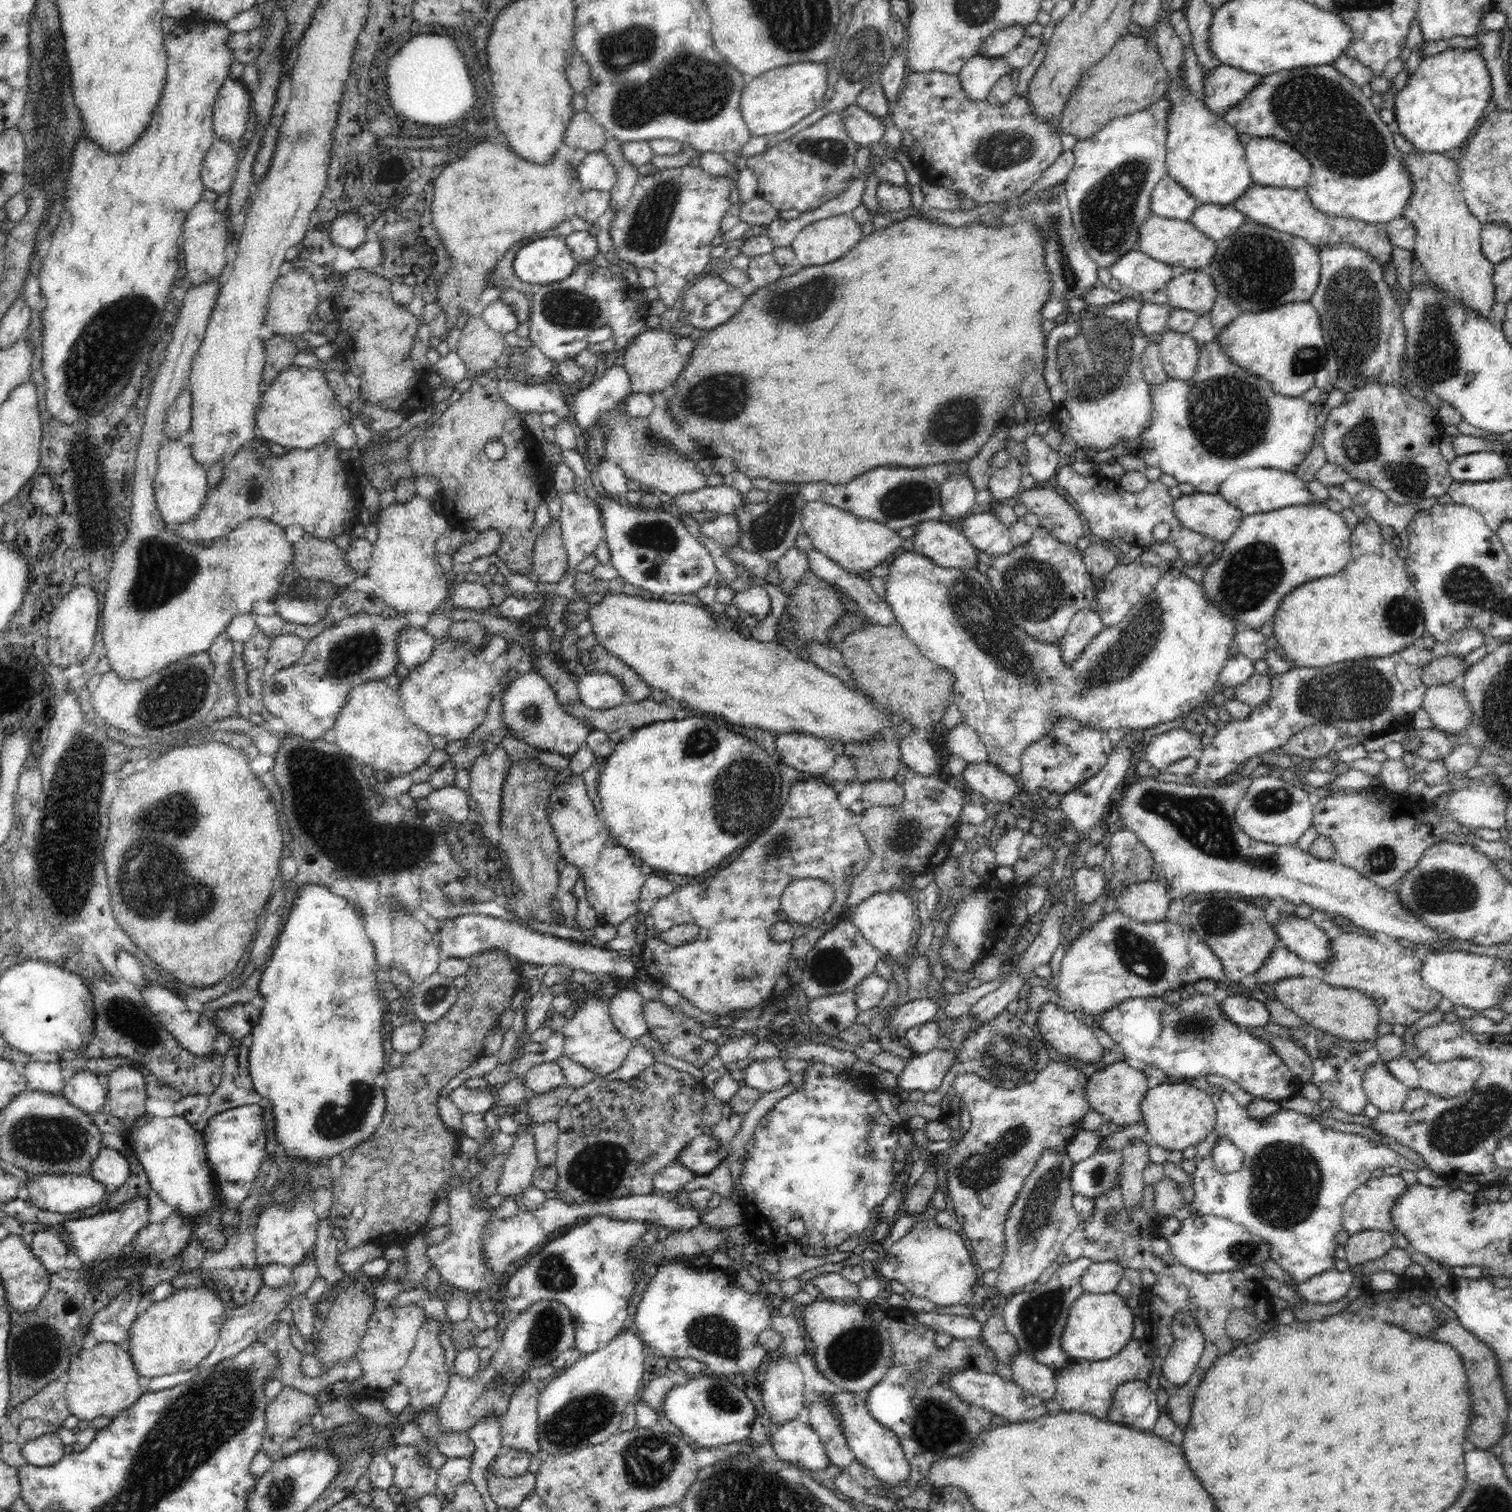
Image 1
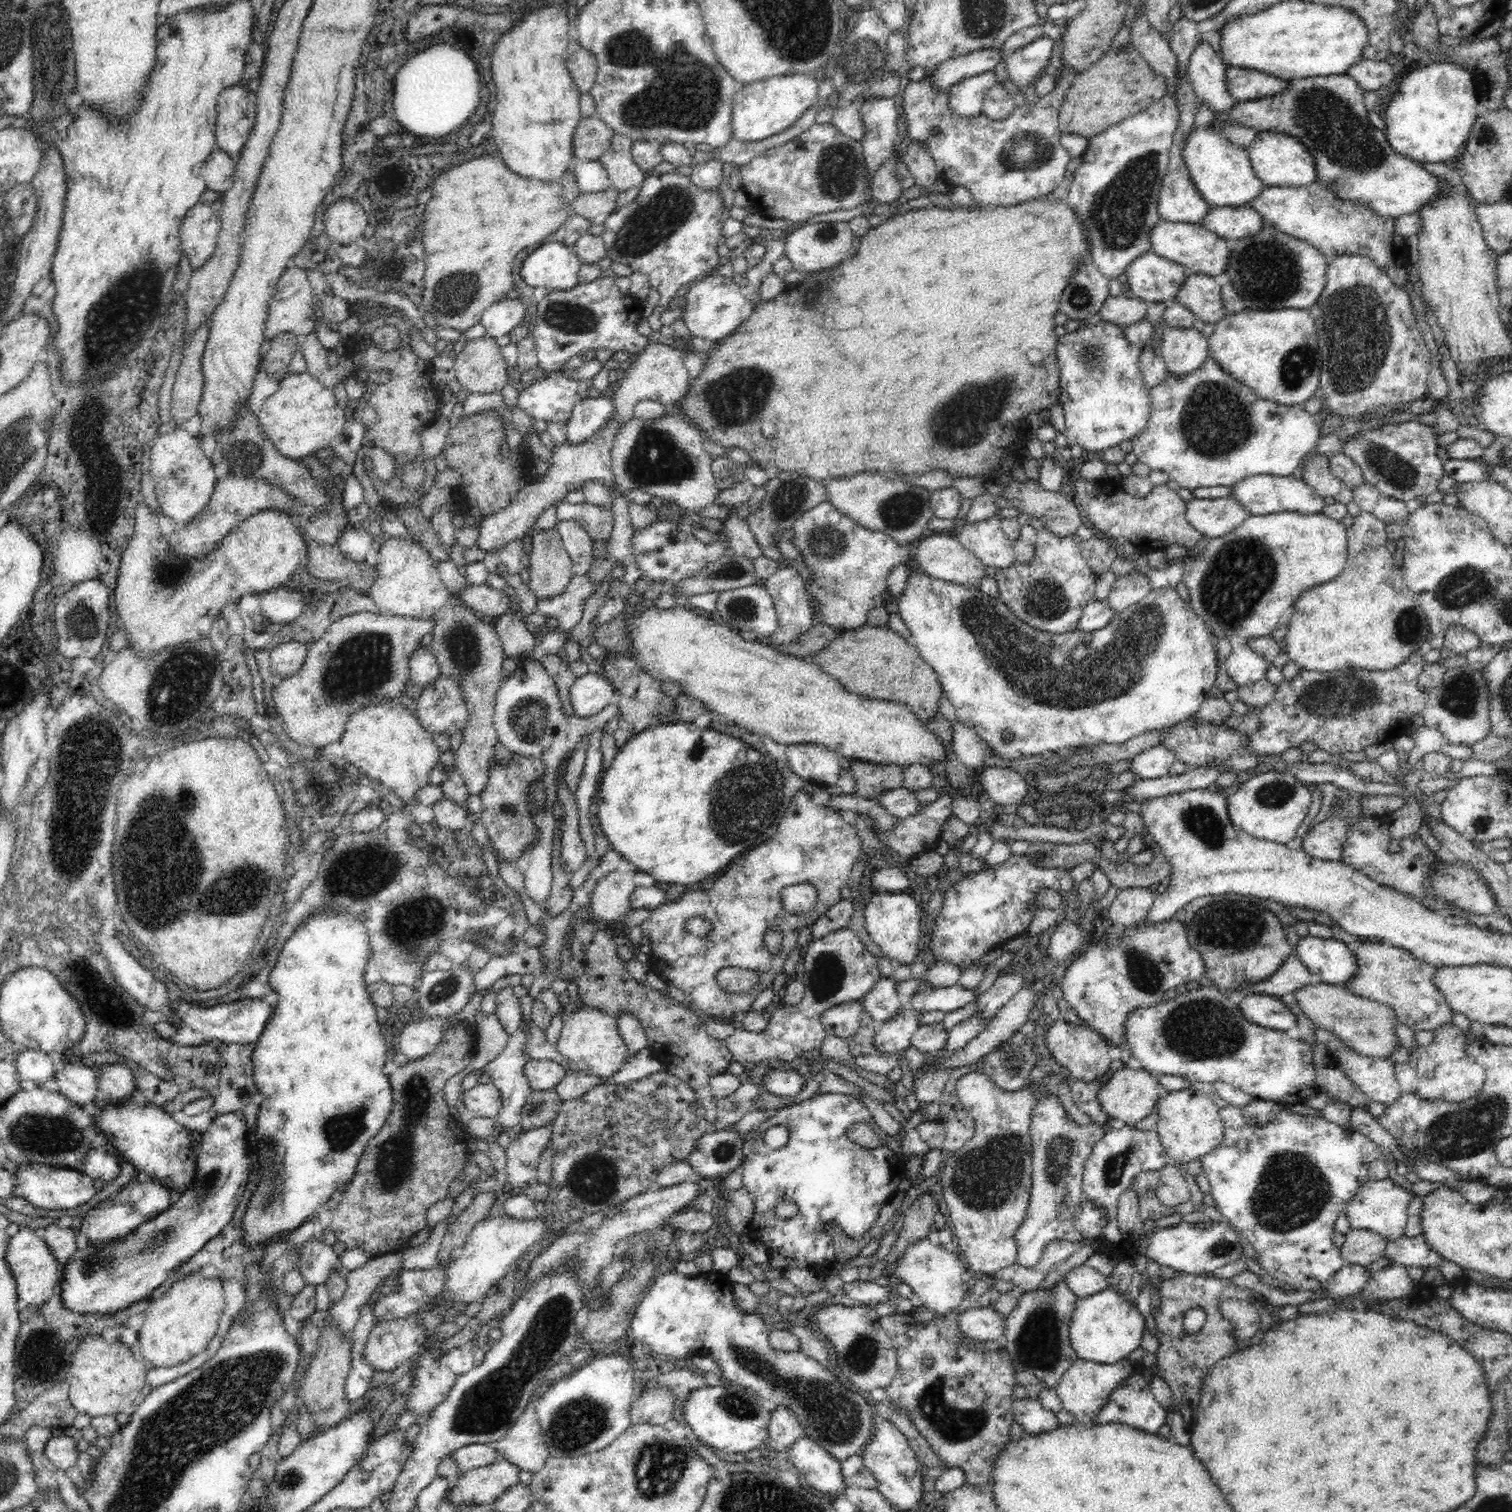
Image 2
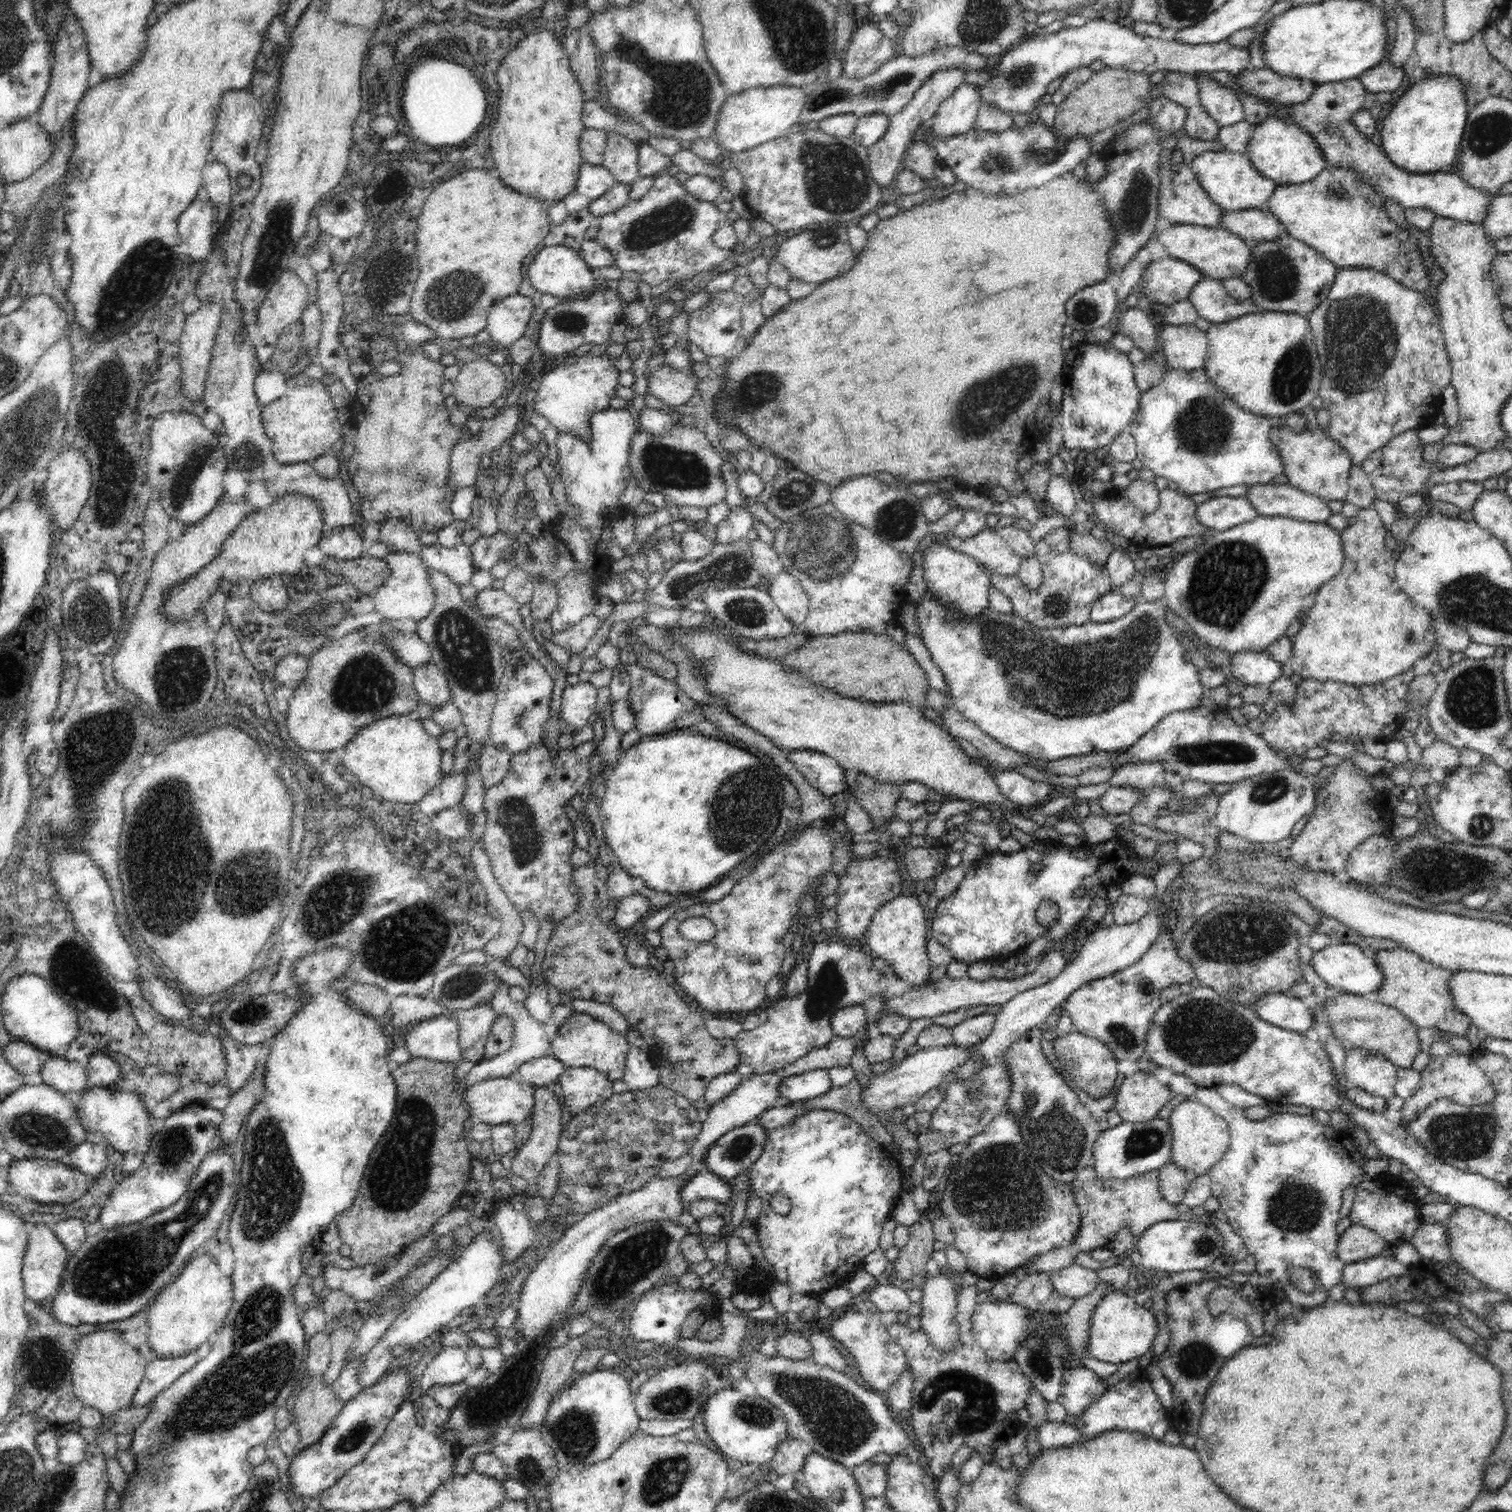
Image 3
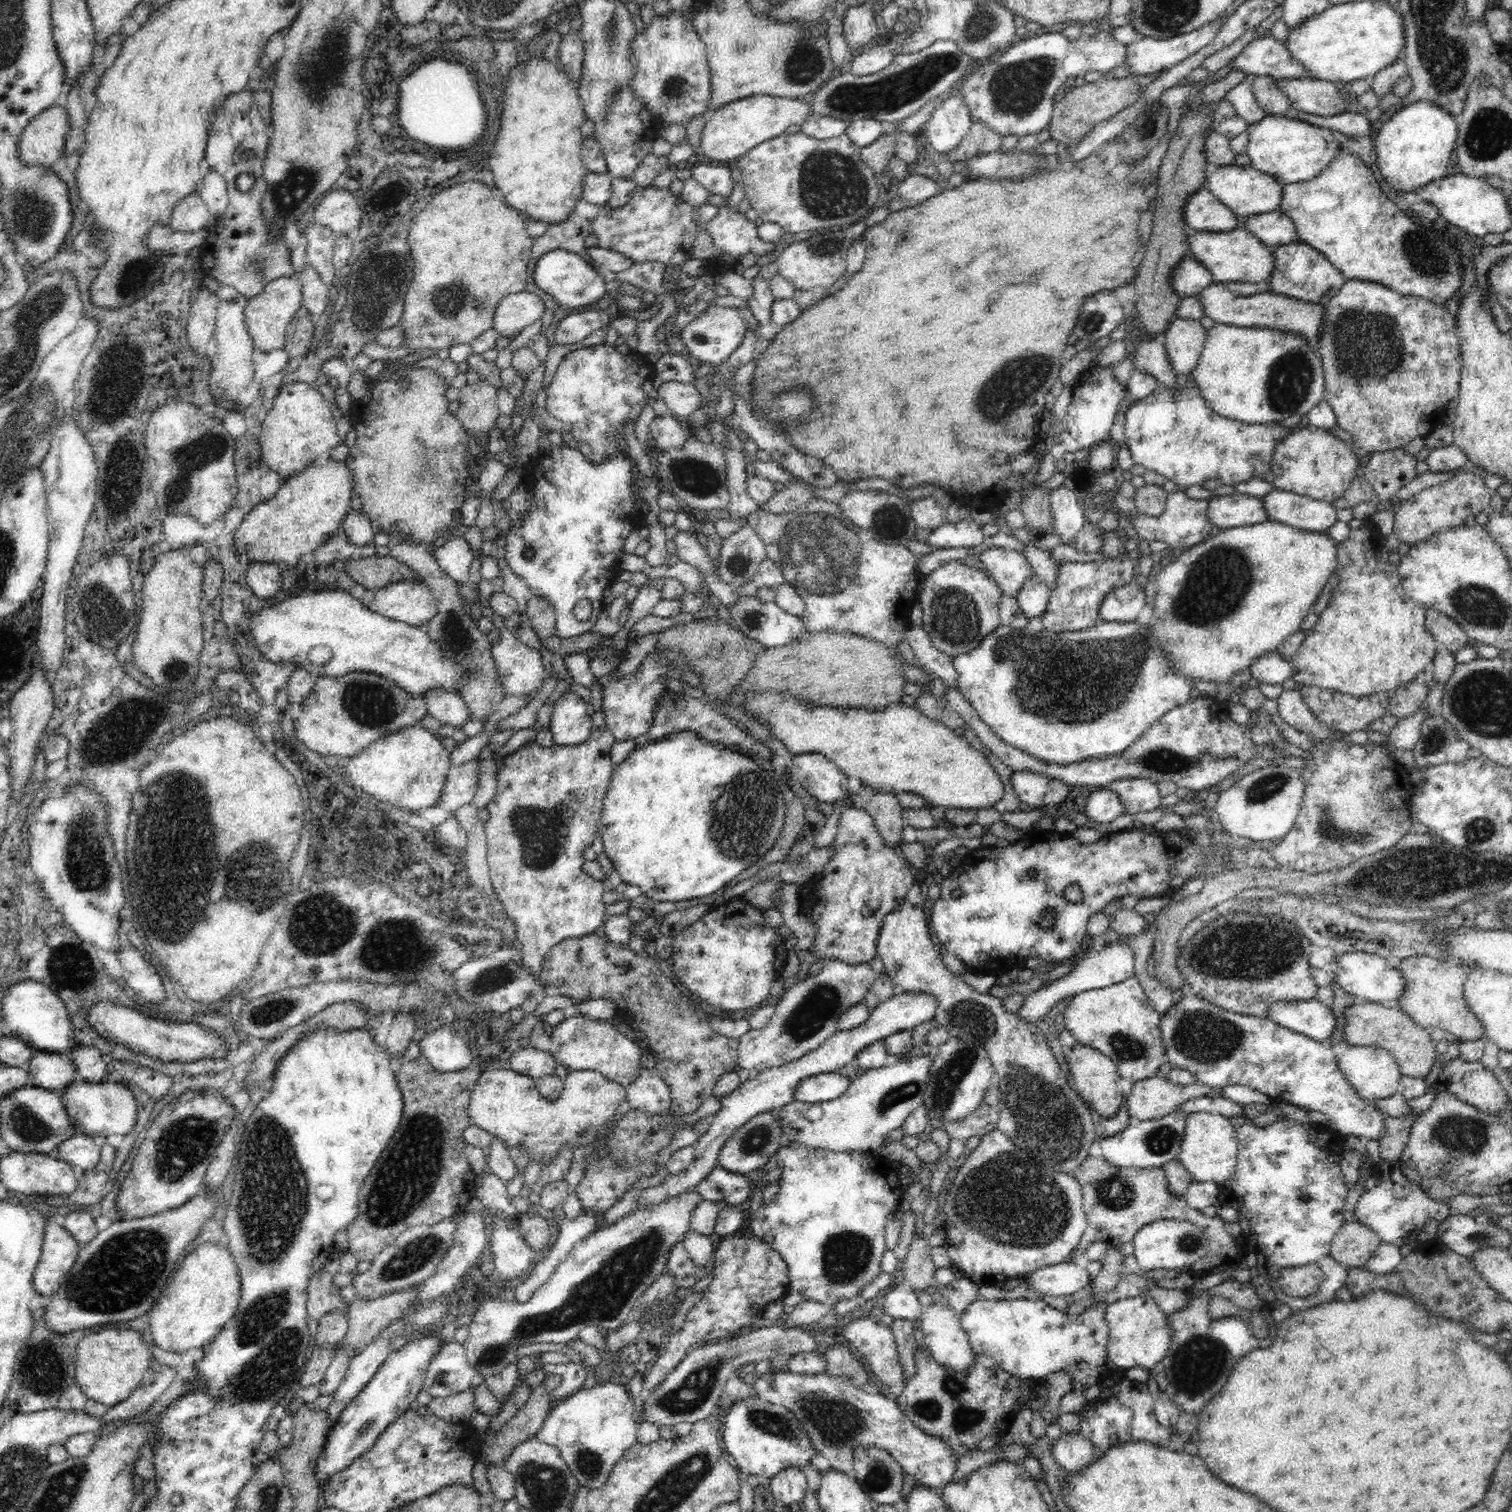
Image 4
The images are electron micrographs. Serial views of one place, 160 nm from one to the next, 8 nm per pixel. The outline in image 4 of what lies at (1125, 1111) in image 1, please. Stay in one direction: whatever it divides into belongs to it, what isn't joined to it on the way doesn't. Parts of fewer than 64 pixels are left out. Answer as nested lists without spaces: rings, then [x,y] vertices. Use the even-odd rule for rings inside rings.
[[[1156,1074],[1136,1081],[1125,1098],[1125,1104],[1133,1121],[1160,1120],[1174,1113],[1190,1098],[1214,1098],[1221,1096],[1221,1092],[1222,1086],[1212,1087],[1198,1082],[1178,1085]]]

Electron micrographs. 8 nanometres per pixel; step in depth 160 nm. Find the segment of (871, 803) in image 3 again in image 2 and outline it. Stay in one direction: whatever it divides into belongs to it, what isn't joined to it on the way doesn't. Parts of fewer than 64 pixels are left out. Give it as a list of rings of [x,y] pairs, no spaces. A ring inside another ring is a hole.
[[[862,760],[848,764],[856,781],[855,794],[875,801],[884,791],[903,786],[903,768],[896,764],[879,766]]]

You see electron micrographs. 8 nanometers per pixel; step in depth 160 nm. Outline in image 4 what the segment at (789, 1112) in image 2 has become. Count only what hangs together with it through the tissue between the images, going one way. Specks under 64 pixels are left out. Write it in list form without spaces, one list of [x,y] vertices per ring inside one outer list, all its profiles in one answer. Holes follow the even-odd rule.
[[[800,1141],[782,1144],[761,1169],[768,1172],[774,1168],[782,1170],[777,1180],[777,1197],[770,1204],[763,1204],[749,1219],[750,1231],[768,1243],[772,1251],[782,1255],[789,1270],[788,1286],[798,1290],[802,1300],[834,1306],[840,1299],[857,1298],[860,1290],[881,1273],[880,1259],[887,1248],[885,1226],[888,1215],[906,1203],[899,1181],[900,1171],[882,1154],[808,1149]]]

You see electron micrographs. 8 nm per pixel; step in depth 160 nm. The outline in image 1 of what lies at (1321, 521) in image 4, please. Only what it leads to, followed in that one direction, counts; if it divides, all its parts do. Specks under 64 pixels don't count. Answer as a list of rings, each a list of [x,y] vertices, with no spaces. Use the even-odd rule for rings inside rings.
[[[1253,468],[1236,471],[1220,484],[1218,494],[1226,499],[1229,504],[1232,504],[1232,507],[1240,510],[1244,517],[1254,514],[1266,514],[1288,508],[1288,506],[1320,504],[1314,503],[1314,498],[1308,491],[1307,481],[1301,480],[1298,473],[1275,468]]]

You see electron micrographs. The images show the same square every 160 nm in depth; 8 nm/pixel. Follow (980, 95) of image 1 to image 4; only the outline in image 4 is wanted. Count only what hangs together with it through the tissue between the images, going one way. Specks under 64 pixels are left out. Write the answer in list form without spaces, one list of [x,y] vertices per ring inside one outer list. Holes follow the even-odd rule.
[[[956,94],[944,100],[923,126],[927,144],[944,155],[957,148],[968,134],[972,117],[964,97]]]

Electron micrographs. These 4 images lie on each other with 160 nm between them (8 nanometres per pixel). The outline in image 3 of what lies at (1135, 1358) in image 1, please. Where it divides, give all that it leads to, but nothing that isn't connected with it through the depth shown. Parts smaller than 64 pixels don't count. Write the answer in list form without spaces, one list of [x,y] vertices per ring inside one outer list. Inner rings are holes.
[[[1083,1364],[1070,1367],[1062,1376],[1062,1388],[1057,1401],[1066,1408],[1068,1415],[1078,1417],[1106,1392],[1109,1387],[1106,1380]]]

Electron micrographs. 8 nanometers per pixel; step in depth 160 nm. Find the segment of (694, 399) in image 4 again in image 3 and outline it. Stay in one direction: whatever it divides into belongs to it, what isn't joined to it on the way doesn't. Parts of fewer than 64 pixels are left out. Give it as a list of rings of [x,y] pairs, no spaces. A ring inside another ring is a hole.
[[[666,363],[650,373],[647,379],[647,393],[675,408],[690,400],[694,386],[688,373],[672,369]]]

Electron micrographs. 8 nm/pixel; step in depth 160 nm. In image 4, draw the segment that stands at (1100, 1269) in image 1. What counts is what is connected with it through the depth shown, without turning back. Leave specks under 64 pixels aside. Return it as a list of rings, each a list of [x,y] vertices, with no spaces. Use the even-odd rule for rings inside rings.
[[[1070,1261],[1061,1262],[1060,1264],[1053,1264],[1052,1266],[1039,1268],[1034,1272],[1030,1272],[1024,1275],[1023,1278],[1018,1281],[1024,1280],[1024,1283],[1028,1283],[1032,1289],[1040,1292],[1046,1296],[1070,1296],[1075,1292],[1078,1292],[1084,1286],[1091,1284],[1091,1275],[1085,1268],[1080,1267],[1077,1263],[1071,1263]]]

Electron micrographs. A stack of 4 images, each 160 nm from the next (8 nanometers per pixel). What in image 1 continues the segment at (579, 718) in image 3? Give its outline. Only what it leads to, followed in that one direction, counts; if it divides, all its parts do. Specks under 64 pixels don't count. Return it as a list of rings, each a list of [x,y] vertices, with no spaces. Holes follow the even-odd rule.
[[[594,670],[576,678],[582,703],[594,710],[614,708],[629,701],[620,679],[610,673]]]

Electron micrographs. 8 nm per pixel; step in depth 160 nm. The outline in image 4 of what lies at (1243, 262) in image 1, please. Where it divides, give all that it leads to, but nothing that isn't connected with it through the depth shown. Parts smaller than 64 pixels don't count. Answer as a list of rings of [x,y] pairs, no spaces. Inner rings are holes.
[[[1302,242],[1283,244],[1272,247],[1272,254],[1275,262],[1274,272],[1272,272],[1270,282],[1267,282],[1270,286],[1269,292],[1272,294],[1325,306],[1337,292],[1340,292],[1342,285],[1346,282],[1342,272],[1309,244]]]

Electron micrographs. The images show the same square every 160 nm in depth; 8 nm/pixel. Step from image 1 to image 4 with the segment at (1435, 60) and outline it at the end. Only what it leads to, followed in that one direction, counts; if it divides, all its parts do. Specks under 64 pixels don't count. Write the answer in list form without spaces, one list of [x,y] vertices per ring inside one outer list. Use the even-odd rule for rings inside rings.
[[[1414,101],[1382,125],[1373,156],[1377,158],[1383,179],[1391,184],[1393,190],[1412,194],[1413,190],[1447,176],[1450,154],[1456,149],[1458,134],[1458,121],[1446,109],[1432,101]]]

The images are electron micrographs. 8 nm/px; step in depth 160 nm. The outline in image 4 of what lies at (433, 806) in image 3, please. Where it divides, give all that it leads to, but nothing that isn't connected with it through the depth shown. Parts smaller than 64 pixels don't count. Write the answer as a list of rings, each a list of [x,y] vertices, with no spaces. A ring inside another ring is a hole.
[[[473,759],[451,766],[437,802],[440,808],[458,811],[465,804],[472,803],[479,785],[480,763]]]

